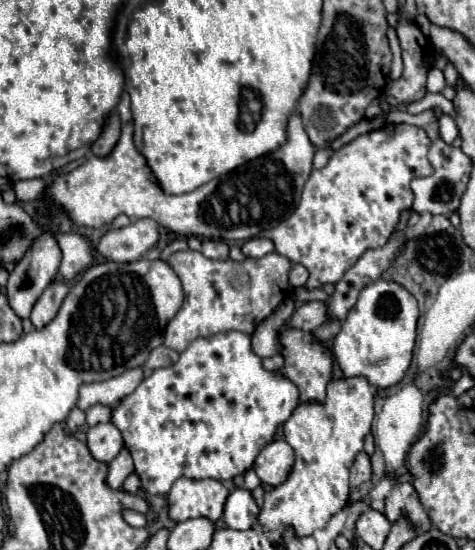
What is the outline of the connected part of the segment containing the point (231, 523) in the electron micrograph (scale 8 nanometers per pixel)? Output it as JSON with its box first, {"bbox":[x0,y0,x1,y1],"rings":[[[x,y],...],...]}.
{"bbox":[222,487,258,529],"rings":[[[240,487],[230,491],[222,517],[230,529],[250,529],[258,517],[258,505],[252,493]]]}

